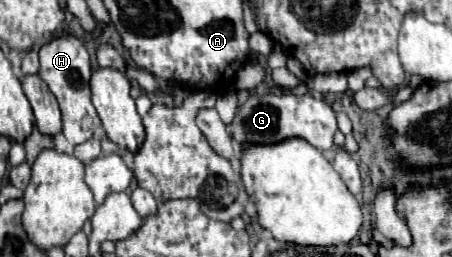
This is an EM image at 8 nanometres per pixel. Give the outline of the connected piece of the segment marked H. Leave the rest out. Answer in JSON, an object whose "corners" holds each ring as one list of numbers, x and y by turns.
{"corners":[[58,37,40,49,40,77,46,81,50,91,56,95,62,111,62,133,72,145,88,141,100,127,100,119,90,101,90,55,82,41,76,37]]}

